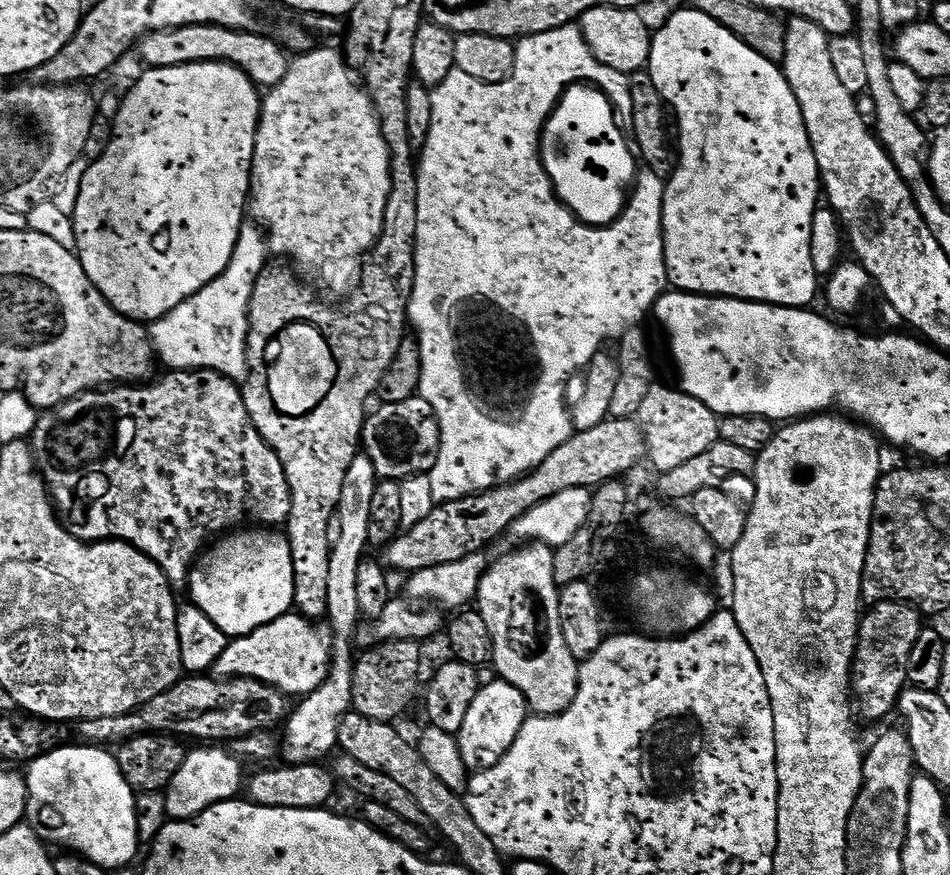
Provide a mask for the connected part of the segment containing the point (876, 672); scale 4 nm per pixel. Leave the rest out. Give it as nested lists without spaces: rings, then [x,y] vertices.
[[[884,600],[871,605],[863,613],[860,633],[856,643],[856,657],[852,663],[854,681],[854,704],[868,720],[880,720],[897,707],[900,696],[909,687],[908,667],[910,653],[922,627],[919,607],[903,604],[897,600]]]

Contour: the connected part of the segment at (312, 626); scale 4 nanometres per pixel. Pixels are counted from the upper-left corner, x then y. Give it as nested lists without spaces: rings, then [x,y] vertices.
[[[289,614],[254,630],[249,636],[238,636],[229,639],[226,650],[222,650],[222,658],[218,658],[214,669],[220,678],[250,678],[263,684],[269,684],[289,698],[303,698],[309,696],[328,676],[328,667],[332,665],[332,640],[329,633],[324,632],[307,616]]]

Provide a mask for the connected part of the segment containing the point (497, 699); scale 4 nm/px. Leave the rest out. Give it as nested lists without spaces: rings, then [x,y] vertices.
[[[492,678],[489,684],[487,681],[481,686],[474,702],[470,702],[470,710],[462,721],[462,730],[456,736],[469,773],[475,774],[490,766],[498,766],[498,762],[507,757],[510,746],[514,746],[514,738],[518,738],[529,715],[528,700],[518,686],[510,686],[510,682],[499,678]]]

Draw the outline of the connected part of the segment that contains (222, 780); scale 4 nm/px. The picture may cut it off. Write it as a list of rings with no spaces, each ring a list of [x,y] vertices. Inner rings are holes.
[[[196,746],[196,748],[185,755],[182,767],[178,769],[178,774],[174,774],[174,778],[168,783],[166,795],[163,797],[164,808],[168,811],[166,814],[168,820],[189,820],[198,814],[202,814],[210,806],[220,804],[224,800],[235,800],[241,795],[242,780],[240,784],[240,767],[241,761],[237,759],[231,751],[225,750],[220,746]]]

